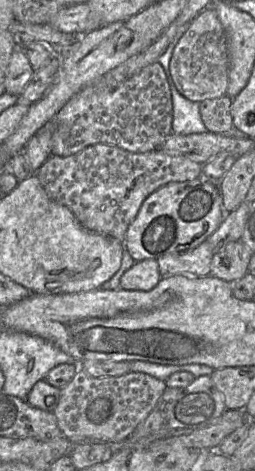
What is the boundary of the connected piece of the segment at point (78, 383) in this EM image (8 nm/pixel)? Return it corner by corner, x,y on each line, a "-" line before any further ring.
78,365
74,377
61,389
53,413
62,436
72,442
105,441
119,444
147,418
166,388
165,381
145,373
129,371
121,376
95,378

